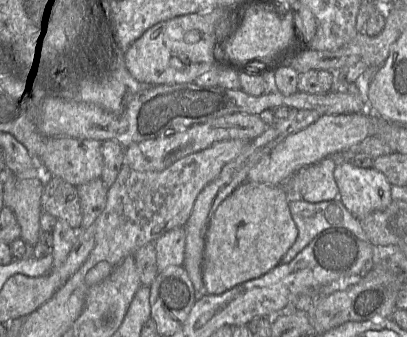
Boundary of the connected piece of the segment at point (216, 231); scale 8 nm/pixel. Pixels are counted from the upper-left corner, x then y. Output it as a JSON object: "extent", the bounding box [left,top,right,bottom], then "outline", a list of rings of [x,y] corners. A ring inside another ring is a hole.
{"extent":[203,181,297,295],"outline":[[[245,181],[218,206],[205,233],[203,281],[208,294],[219,295],[259,278],[278,266],[295,243],[297,226],[283,187]]]}

